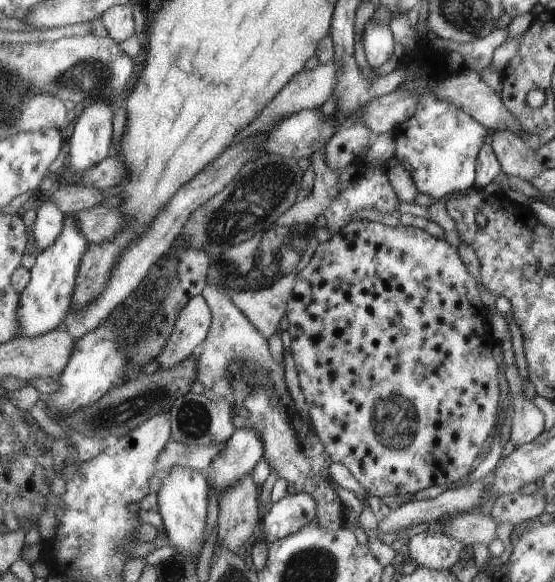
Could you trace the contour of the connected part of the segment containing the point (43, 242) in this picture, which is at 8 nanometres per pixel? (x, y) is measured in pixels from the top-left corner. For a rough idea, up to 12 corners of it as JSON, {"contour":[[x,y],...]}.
{"contour":[[54,201],[36,212],[32,234],[39,253],[64,230],[66,215]]}

